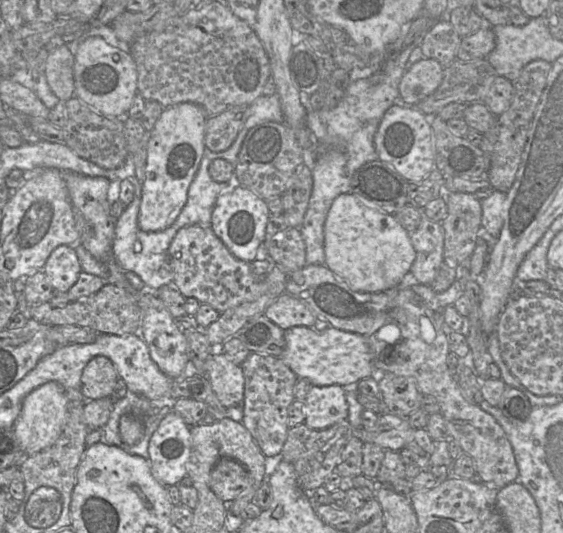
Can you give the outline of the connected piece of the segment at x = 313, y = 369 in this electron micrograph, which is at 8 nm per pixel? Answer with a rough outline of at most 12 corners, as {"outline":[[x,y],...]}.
{"outline":[[334,327],[285,331],[282,361],[312,385],[373,375],[364,336]]}

